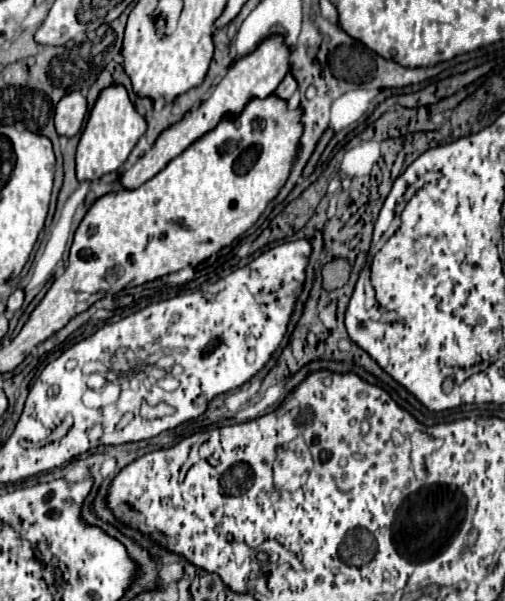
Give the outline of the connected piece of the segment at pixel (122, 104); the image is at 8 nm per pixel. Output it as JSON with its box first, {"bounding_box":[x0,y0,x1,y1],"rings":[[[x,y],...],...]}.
{"bounding_box":[77,85,147,181],"rings":[[[111,85],[105,91],[101,91],[95,107],[91,109],[89,121],[81,133],[81,141],[77,147],[77,179],[95,181],[107,173],[117,171],[127,161],[131,149],[145,133],[145,129],[147,123],[135,111],[123,85]]]}

